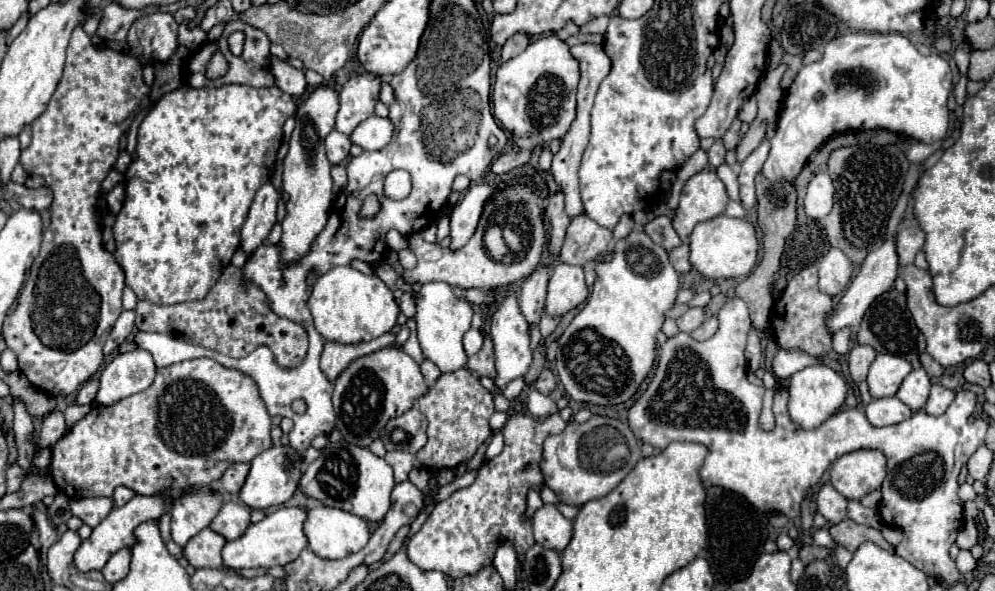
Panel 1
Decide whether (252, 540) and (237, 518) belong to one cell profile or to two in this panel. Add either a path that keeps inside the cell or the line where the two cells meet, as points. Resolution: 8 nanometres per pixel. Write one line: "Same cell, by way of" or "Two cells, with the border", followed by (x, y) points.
Two cells, with the border (227, 541), (237, 540), (239, 537), (242, 537), (243, 533), (246, 533), (246, 530), (253, 523)

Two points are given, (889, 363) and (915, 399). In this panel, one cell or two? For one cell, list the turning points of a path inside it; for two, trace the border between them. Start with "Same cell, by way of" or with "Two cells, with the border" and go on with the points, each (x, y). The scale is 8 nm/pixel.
Two cells, with the border (896, 395), (904, 378), (913, 369)

